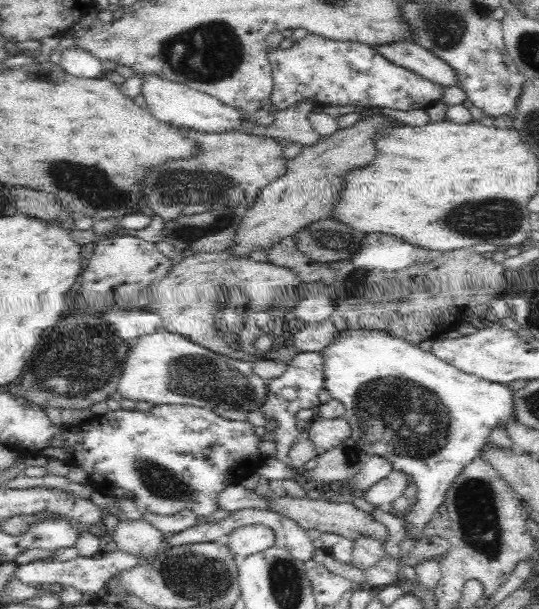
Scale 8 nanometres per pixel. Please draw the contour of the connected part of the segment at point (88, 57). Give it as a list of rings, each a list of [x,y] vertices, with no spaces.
[[[67,48],[60,58],[60,66],[76,78],[100,78],[105,74],[102,60],[81,48]]]

